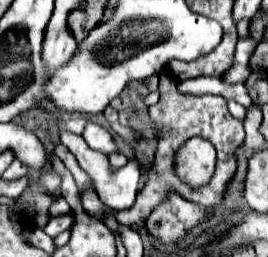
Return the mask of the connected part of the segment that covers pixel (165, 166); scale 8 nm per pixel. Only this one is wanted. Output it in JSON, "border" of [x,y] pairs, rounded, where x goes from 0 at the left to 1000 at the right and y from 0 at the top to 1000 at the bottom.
{"border":[[[631,280],[601,288],[593,358],[601,358],[601,389],[571,420],[556,420],[571,506],[586,521],[586,591],[578,591],[571,669],[556,677],[534,739],[519,747],[504,802],[489,817],[422,833],[451,872],[489,879],[504,895],[541,887],[541,864],[549,864],[556,833],[571,825],[571,809],[586,809],[586,794],[616,786],[631,747],[675,747],[675,708],[638,685],[646,677],[646,599],[675,568],[675,553],[690,553],[713,529],[757,529],[810,576],[810,654],[802,654],[802,677],[795,677],[787,708],[765,732],[750,732],[735,747],[713,747],[705,770],[690,770],[690,778],[705,778],[720,794],[750,794],[765,809],[802,809],[810,794],[825,794],[840,778],[847,716],[877,685],[877,661],[884,661],[884,599],[877,591],[914,545],[907,475],[877,467],[854,444],[847,389],[832,374],[787,374],[787,366],[705,374],[705,366],[675,366],[660,350],[653,311],[631,304]]]}

